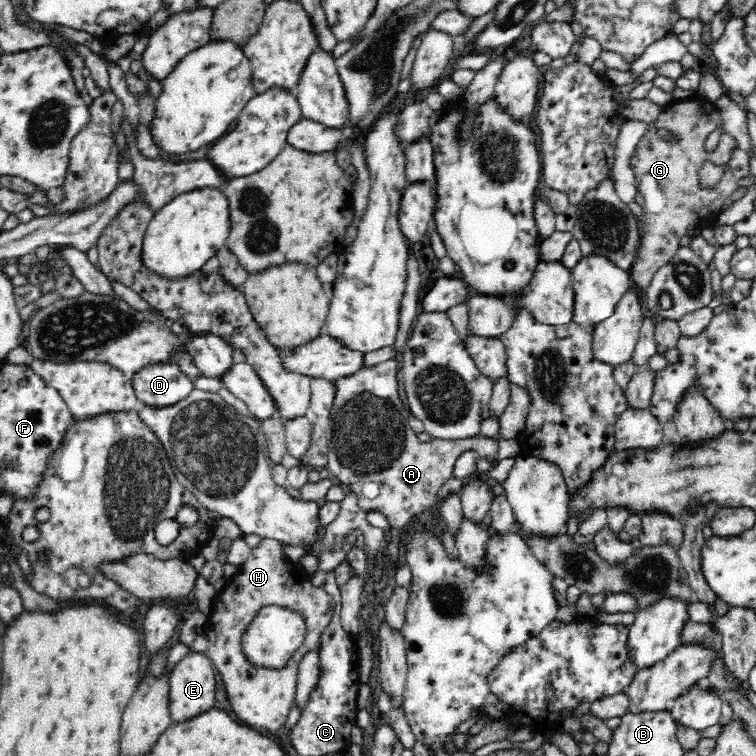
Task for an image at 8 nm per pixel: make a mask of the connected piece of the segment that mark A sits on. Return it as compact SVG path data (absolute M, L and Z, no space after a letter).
M388 359L334 381L327 454L330 477L358 496L364 512L381 512L397 529L408 526L418 513L438 503L438 492L453 476L455 460L462 452L474 449L480 457L496 457L496 438L517 439L532 408L530 391L511 383L510 406L496 417L489 431L471 439L430 438L420 442L408 421L410 411L406 410L398 392L399 375L398 362Z

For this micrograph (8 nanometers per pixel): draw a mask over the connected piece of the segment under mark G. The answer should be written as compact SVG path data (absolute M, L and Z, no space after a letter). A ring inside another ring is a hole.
M707 99L675 100L663 108L658 120L648 126L647 134L636 146L630 162L638 185L635 202L642 206L646 221L642 222L640 248L629 272L636 287L643 291L650 286L660 268L674 258L681 247L679 240L688 227L694 224L701 228L715 226L724 216L725 200L737 190L738 178L730 169L730 158L734 150L739 149L736 138L722 133L717 148L710 152L706 150L706 140L721 126L717 107ZM659 129L668 131L670 138L659 136ZM707 160L724 167L716 188L702 188L698 182L698 170Z

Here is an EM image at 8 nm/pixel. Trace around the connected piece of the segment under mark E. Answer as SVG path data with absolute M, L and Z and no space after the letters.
M191 651L181 659L170 675L171 722L187 721L196 715L205 713L216 702L216 668L208 655Z

